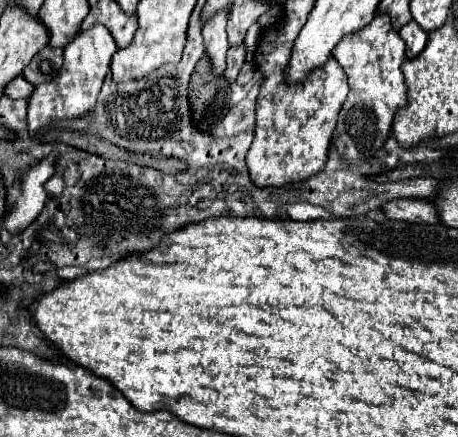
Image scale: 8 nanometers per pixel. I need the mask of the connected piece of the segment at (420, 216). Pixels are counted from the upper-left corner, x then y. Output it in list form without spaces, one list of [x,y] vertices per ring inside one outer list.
[[[395,199],[381,207],[389,219],[409,223],[439,223],[435,205],[429,199]]]

